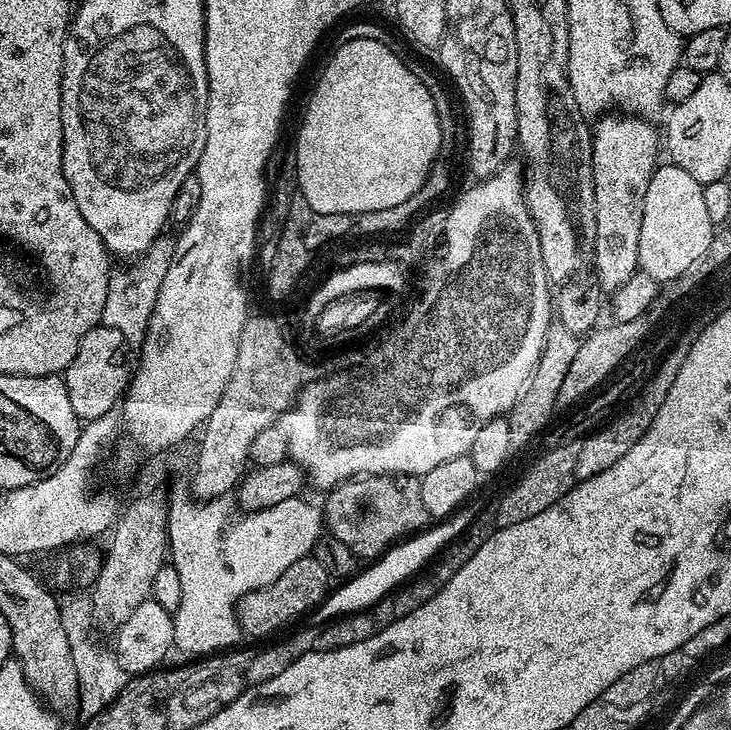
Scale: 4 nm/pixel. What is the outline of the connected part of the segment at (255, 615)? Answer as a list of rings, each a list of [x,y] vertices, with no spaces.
[[[315,555],[304,556],[294,562],[292,566],[287,567],[285,571],[270,585],[262,586],[258,590],[248,592],[240,598],[239,604],[236,606],[236,621],[240,624],[240,631],[246,637],[248,636],[268,636],[271,632],[276,632],[279,628],[284,628],[287,624],[295,622],[299,616],[304,616],[319,608],[324,603],[330,592],[330,577],[326,566],[322,566],[322,562],[318,562]]]

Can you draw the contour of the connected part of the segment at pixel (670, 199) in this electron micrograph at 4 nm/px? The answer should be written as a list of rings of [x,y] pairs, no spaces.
[[[661,163],[653,172],[650,186],[646,186],[646,206],[642,206],[642,234],[638,234],[639,271],[645,272],[655,280],[676,279],[689,269],[693,261],[705,253],[712,241],[714,226],[710,222],[710,214],[702,198],[703,189],[703,184],[690,178],[690,174],[686,174],[686,170],[682,170],[677,164]]]

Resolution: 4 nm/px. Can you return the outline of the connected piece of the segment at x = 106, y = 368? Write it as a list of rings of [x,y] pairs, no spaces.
[[[97,326],[89,330],[86,338],[78,346],[78,354],[74,354],[74,362],[62,373],[64,385],[70,394],[70,406],[74,406],[74,414],[82,422],[102,418],[102,414],[113,411],[121,403],[130,379],[130,346],[118,330]]]

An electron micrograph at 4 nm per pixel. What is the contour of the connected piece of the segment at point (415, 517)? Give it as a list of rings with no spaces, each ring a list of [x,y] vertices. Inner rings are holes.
[[[363,475],[337,485],[327,493],[328,501],[322,504],[327,531],[338,542],[346,542],[358,558],[379,558],[397,542],[418,533],[429,523],[426,502],[422,502],[420,477],[405,475]]]

